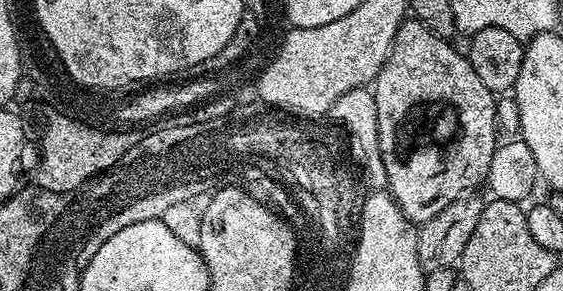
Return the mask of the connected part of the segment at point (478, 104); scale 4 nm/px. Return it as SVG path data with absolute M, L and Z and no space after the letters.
M407 19L396 31L388 59L372 82L388 192L406 218L418 227L487 180L493 153L500 144L495 94L484 87L476 71L472 71L469 56L450 44L447 38L437 37L424 23Z

